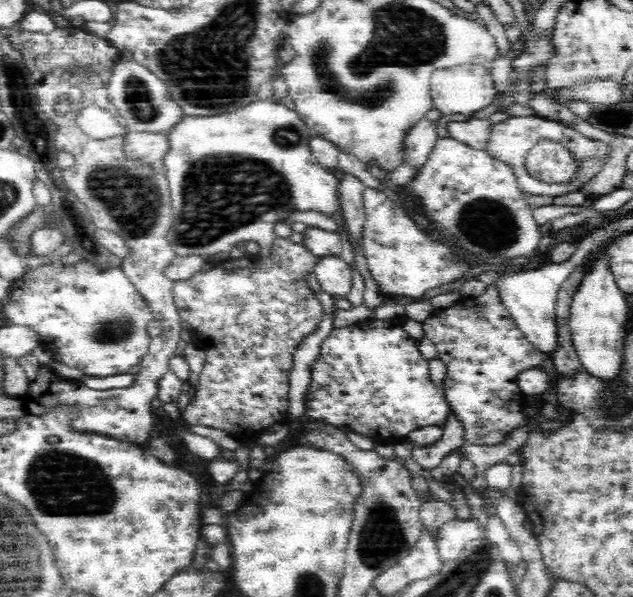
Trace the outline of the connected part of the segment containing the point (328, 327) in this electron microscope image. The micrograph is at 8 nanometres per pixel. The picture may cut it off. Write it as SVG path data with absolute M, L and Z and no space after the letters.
M321 290L314 293L324 307L322 321L318 323L318 329L310 334L294 351L292 359L293 367L290 370L290 392L289 392L289 409L287 412L287 421L304 420L305 415L305 396L312 383L312 367L316 364L316 359L320 355L320 347L324 340L330 335L335 328L333 326L332 306L334 306L334 297L328 295L328 292Z

